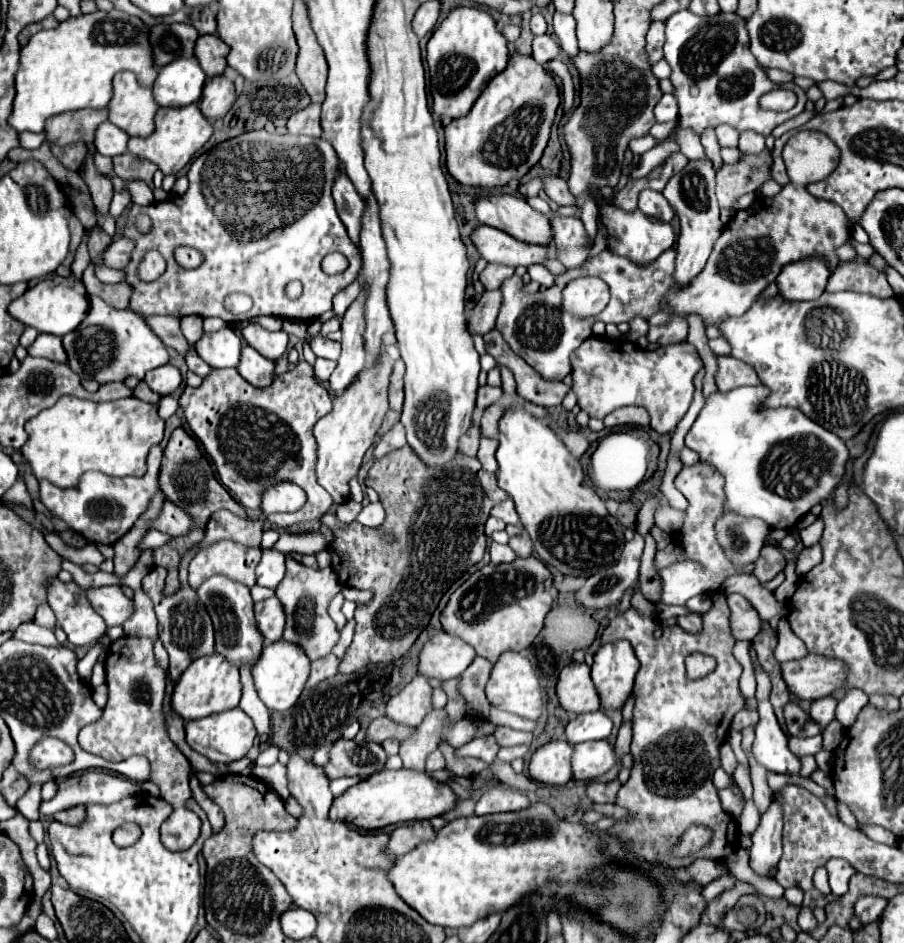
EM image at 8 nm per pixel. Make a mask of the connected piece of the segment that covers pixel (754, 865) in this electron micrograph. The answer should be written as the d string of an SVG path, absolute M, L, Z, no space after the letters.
M774 792L770 808L762 814L760 826L752 834L750 868L758 876L772 878L780 858L782 858L782 810Z

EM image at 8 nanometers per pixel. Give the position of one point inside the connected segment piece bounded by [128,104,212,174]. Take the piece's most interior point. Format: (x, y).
(180, 132)

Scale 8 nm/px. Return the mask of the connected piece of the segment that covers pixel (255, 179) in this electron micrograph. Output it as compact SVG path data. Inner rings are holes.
M266 130L258 132L246 132L242 136L236 136L232 140L226 140L212 150L200 154L188 174L190 174L190 188L184 196L176 196L172 200L154 202L150 206L138 206L132 204L128 210L128 218L122 230L122 236L132 240L136 246L132 250L130 262L124 266L126 280L132 286L130 296L130 310L148 318L148 316L174 316L184 318L190 314L198 314L200 318L218 316L224 322L234 322L236 316L224 308L224 298L232 292L248 294L254 302L252 310L244 314L248 316L278 316L278 318L294 318L294 320L316 320L324 312L332 310L332 298L340 290L344 290L350 282L356 280L360 270L360 252L356 244L348 238L342 220L336 214L334 200L330 194L334 172L338 168L338 156L330 142L322 138L310 138L310 136L292 136L292 134L268 134ZM138 214L150 214L154 228L150 234L142 236L134 230L134 218ZM176 246L192 246L200 252L204 252L204 264L196 270L182 270L174 260L174 248ZM148 250L158 250L166 262L166 272L146 284L140 282L134 276L134 270ZM330 252L342 252L350 266L336 276L328 276L322 272L320 262ZM292 280L300 280L304 290L300 298L292 300L286 296L286 284Z

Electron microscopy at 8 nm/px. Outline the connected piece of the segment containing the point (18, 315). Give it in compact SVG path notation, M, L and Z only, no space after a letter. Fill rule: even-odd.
M74 276L44 278L36 286L28 288L20 298L16 298L8 306L8 312L10 312L12 318L20 320L26 326L36 328L38 332L64 336L64 334L76 330L76 326L86 318L86 314L88 314L88 294L86 294L84 284Z

